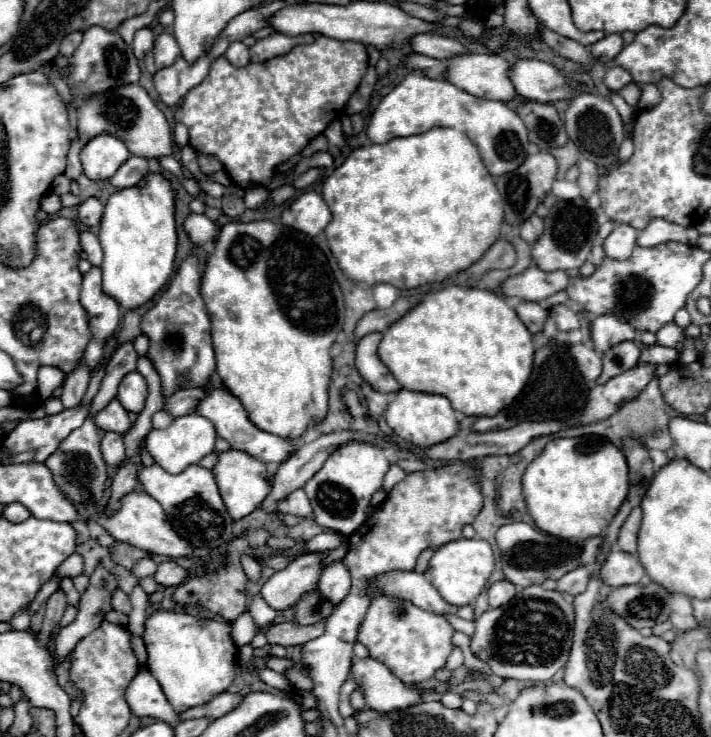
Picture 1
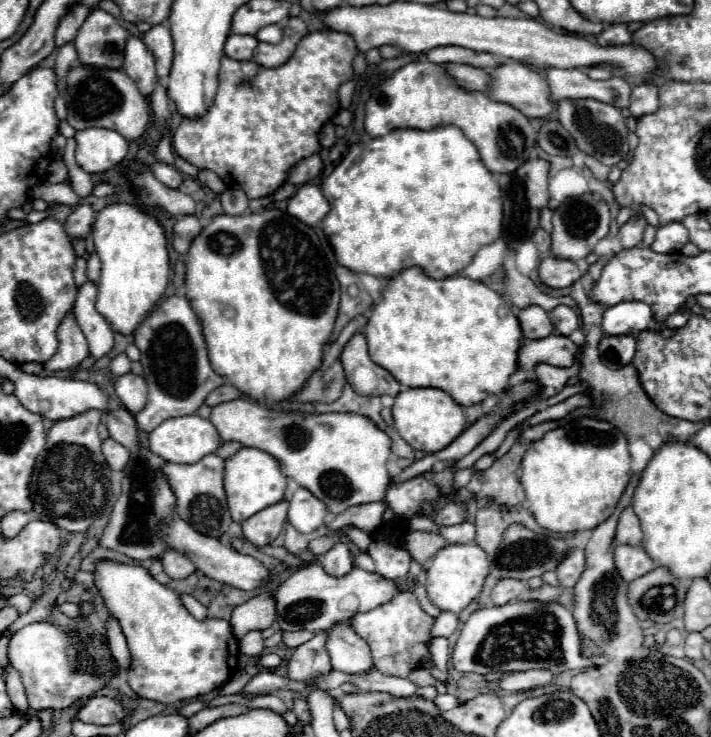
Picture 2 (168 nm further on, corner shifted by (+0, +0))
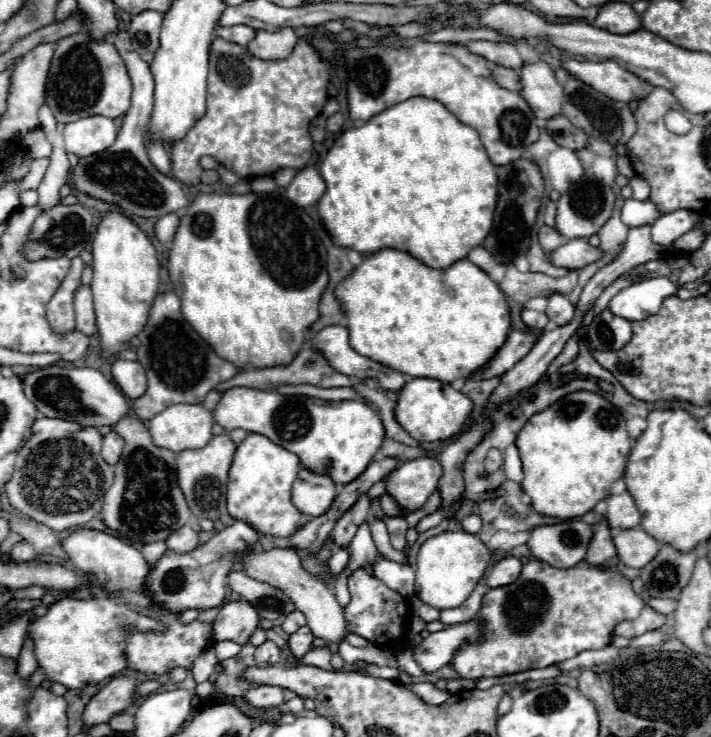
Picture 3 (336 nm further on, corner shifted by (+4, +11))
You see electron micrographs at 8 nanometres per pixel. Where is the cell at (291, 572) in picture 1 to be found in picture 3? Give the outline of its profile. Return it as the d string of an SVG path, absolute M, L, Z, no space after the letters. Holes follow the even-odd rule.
M231 601L219 607L219 615L213 621L213 643L235 641L245 645L259 625L257 611L247 601Z

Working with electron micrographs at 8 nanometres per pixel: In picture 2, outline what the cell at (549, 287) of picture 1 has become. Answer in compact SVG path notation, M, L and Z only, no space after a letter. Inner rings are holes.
M547 256L539 266L539 278L549 288L567 288L581 276L583 272L575 262L559 260L555 256Z

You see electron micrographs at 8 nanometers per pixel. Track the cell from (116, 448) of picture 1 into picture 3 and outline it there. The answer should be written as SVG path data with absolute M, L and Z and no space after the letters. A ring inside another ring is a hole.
M111 431L103 437L103 449L101 449L101 457L109 463L109 465L115 465L121 457L121 451L123 451L123 439Z

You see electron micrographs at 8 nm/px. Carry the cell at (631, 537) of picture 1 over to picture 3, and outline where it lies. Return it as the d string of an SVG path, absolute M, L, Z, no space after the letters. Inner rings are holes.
M625 491L621 495L607 497L607 523L611 529L631 529L641 521L641 513L637 511L633 497Z

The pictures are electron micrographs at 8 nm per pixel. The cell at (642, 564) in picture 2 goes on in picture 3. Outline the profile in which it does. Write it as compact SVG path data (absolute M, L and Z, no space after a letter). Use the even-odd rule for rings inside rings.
M641 527L619 531L613 537L613 545L617 549L621 563L637 569L647 565L655 557L655 553L659 553L661 549L661 543L655 541L651 535L647 535Z

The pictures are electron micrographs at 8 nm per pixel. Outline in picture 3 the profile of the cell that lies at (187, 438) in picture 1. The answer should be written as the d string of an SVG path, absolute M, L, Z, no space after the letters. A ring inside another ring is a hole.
M171 405L149 419L153 443L175 453L199 449L213 437L213 415L203 405Z

